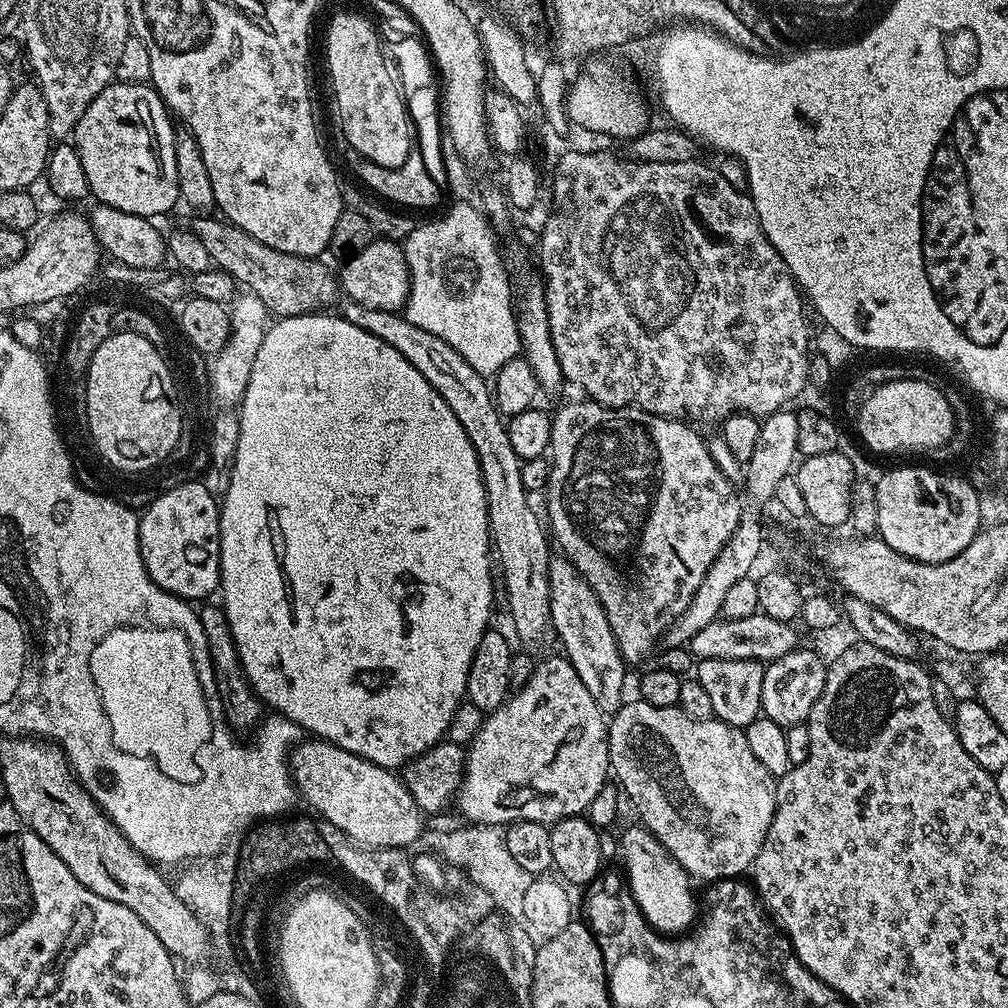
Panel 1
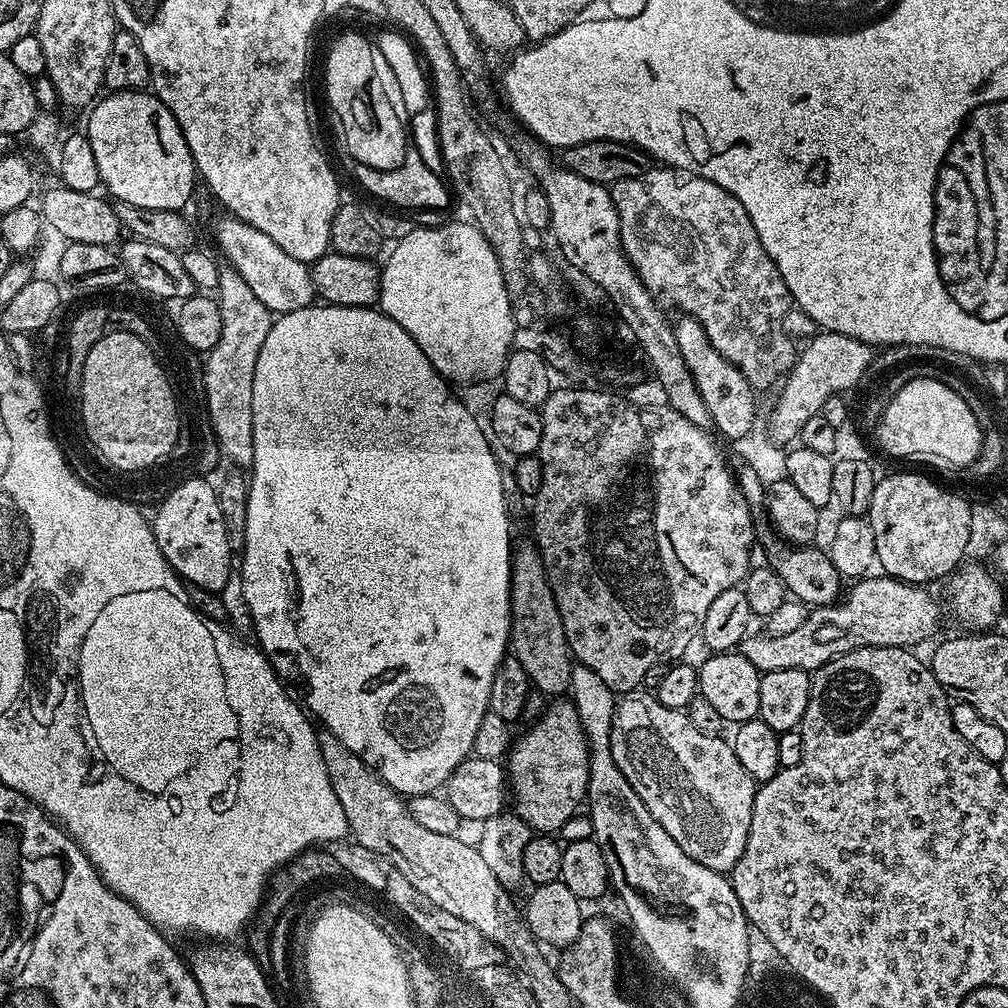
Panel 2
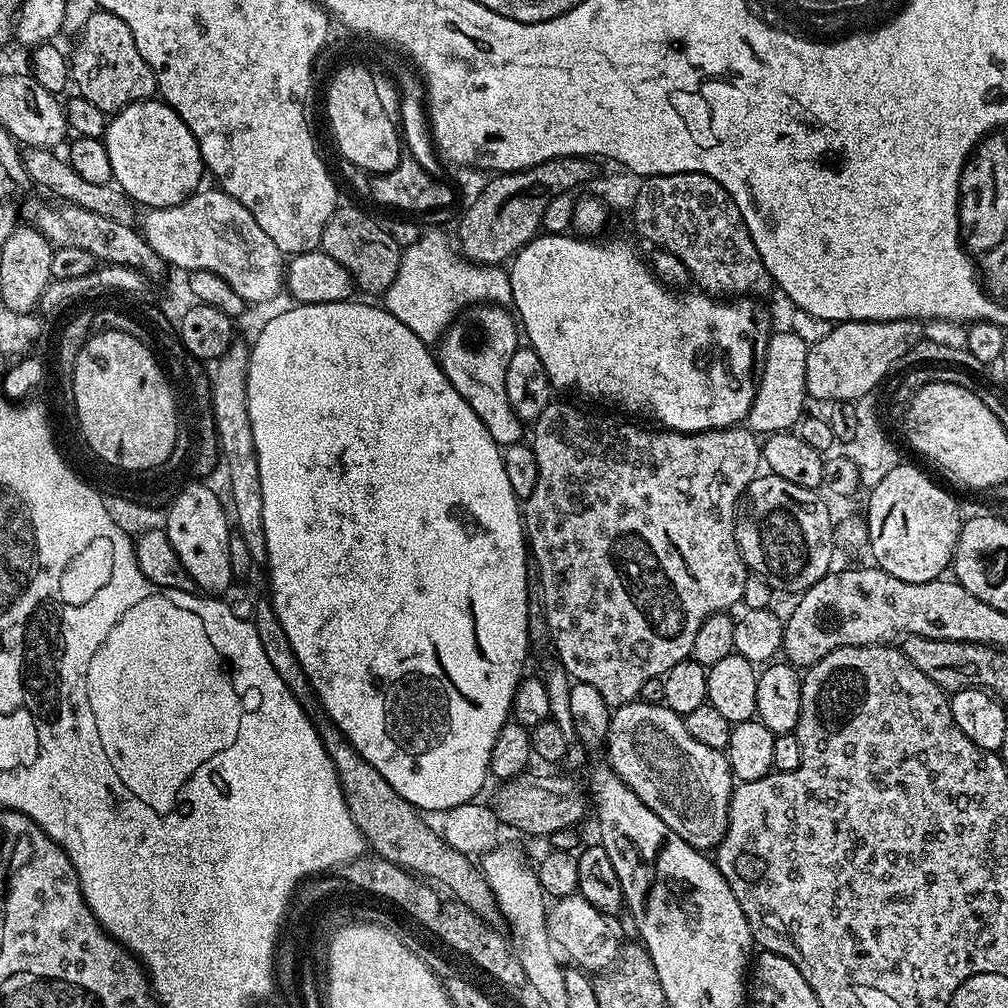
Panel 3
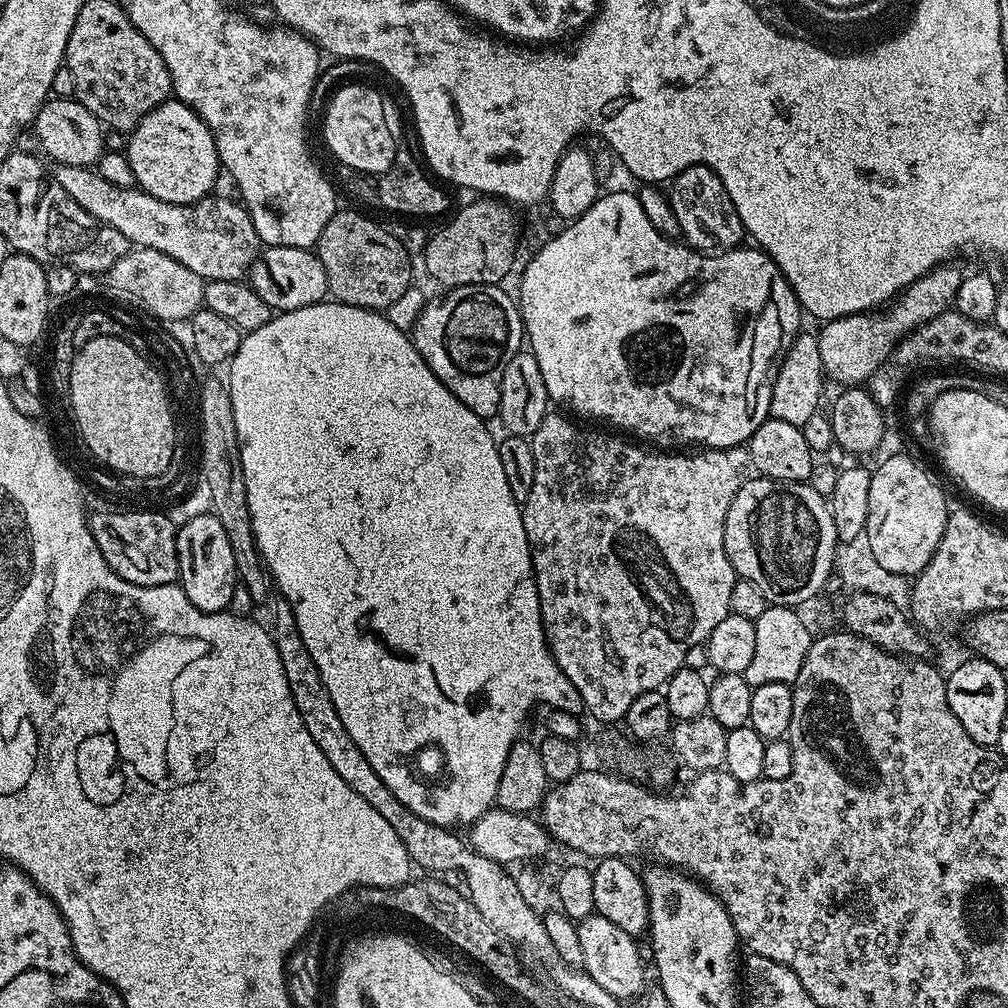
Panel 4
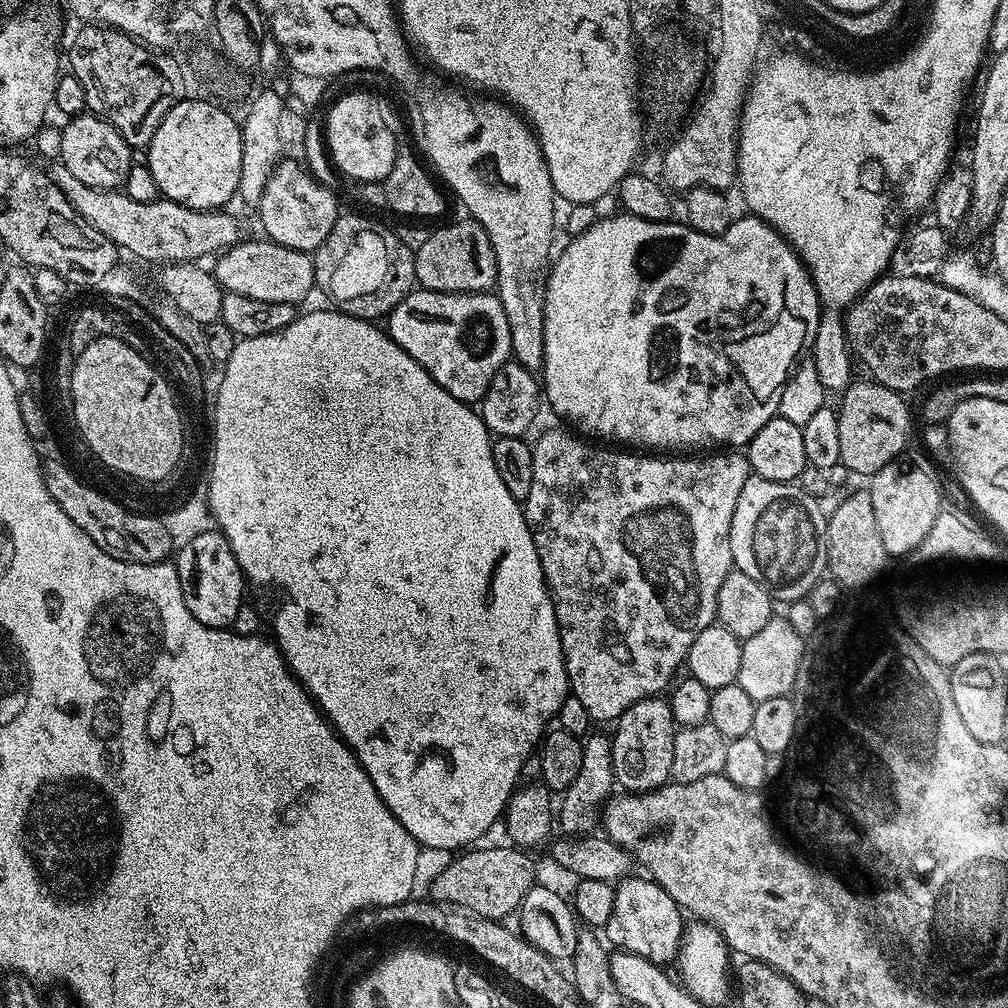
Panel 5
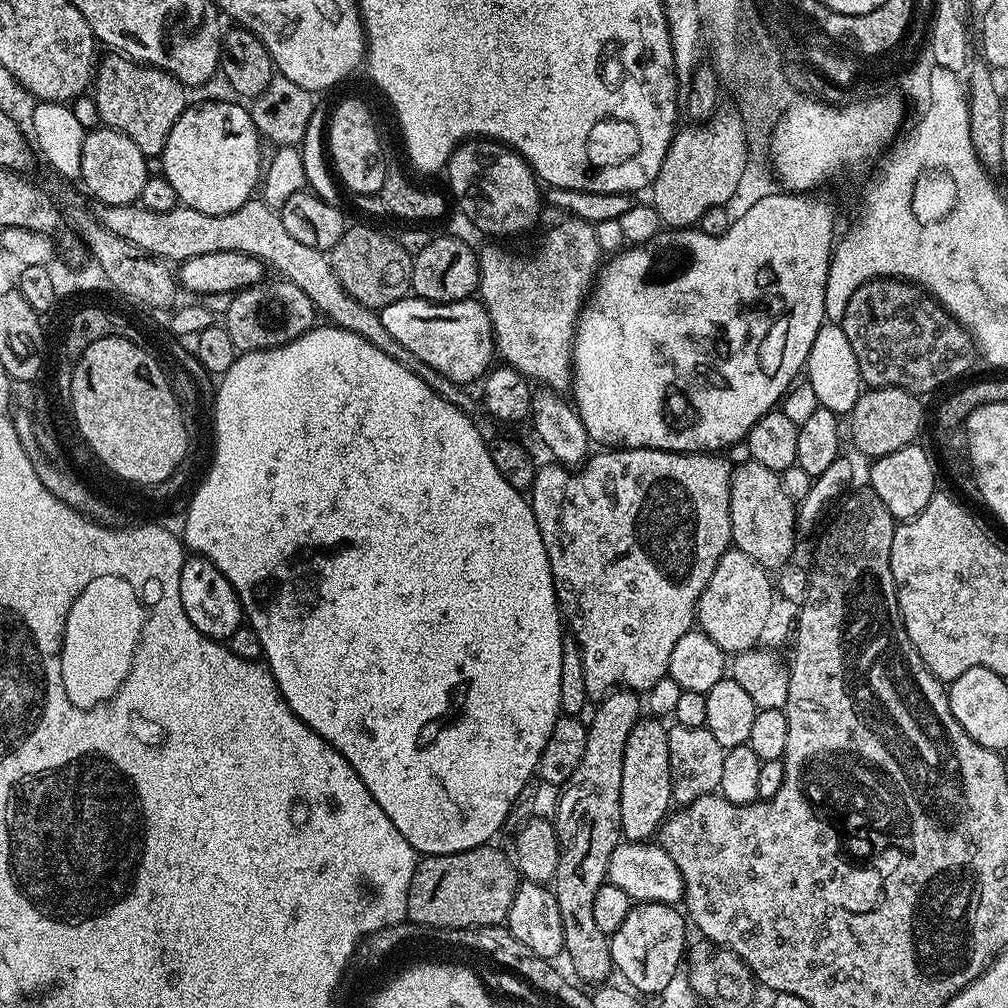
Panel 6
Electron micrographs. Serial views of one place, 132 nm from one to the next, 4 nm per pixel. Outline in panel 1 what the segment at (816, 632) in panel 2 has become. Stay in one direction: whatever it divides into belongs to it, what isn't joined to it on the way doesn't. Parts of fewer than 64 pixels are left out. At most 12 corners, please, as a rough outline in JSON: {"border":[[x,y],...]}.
{"border":[[721,618],[686,647],[697,661],[771,662],[798,646],[791,623]]}

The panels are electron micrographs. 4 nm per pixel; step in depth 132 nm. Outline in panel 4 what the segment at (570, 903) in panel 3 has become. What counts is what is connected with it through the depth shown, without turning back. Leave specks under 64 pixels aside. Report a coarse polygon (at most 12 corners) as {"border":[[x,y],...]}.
{"border":[[595,914],[576,925],[583,969],[623,1002],[645,991],[637,937]]}

